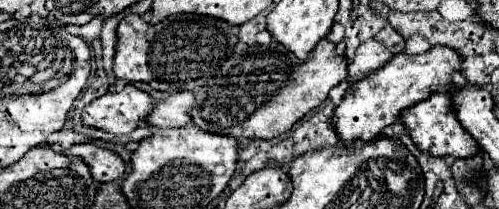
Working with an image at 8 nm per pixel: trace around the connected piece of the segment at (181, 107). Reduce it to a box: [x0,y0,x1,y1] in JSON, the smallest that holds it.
[146,91,194,127]

